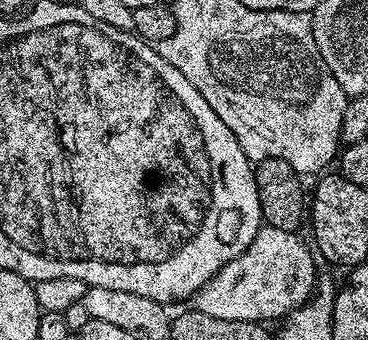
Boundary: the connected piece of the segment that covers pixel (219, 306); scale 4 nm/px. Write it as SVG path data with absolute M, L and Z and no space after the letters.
M264 223L247 250L195 292L194 312L213 315L213 319L272 323L300 309L315 292L317 257L312 246L308 242L307 246L299 236L298 232L281 231L281 227Z

